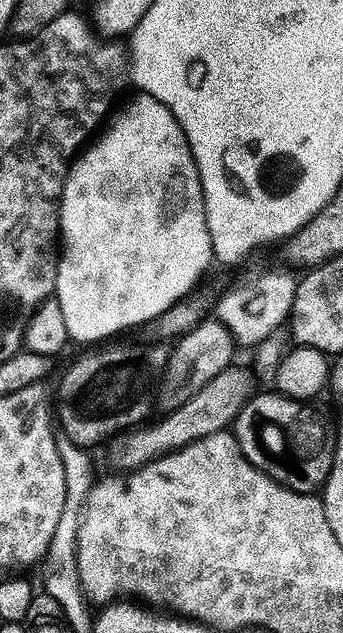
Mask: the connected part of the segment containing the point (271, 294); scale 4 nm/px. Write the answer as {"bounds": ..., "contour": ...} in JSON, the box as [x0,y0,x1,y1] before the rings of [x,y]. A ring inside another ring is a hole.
{"bounds":[215,270,297,349],"contour":[[[284,270],[261,271],[258,275],[235,284],[218,301],[215,317],[231,332],[234,344],[241,346],[242,343],[249,349],[256,348],[263,340],[272,338],[277,333],[277,326],[280,323],[282,326],[288,320],[297,288],[297,279],[292,270]]]}

